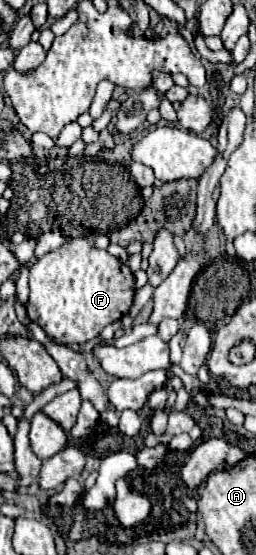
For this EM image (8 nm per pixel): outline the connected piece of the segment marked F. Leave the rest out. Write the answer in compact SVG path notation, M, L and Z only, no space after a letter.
M84 237L46 253L30 269L28 315L62 345L80 345L98 337L106 325L128 313L132 299L134 275L128 265L104 249L90 247Z

